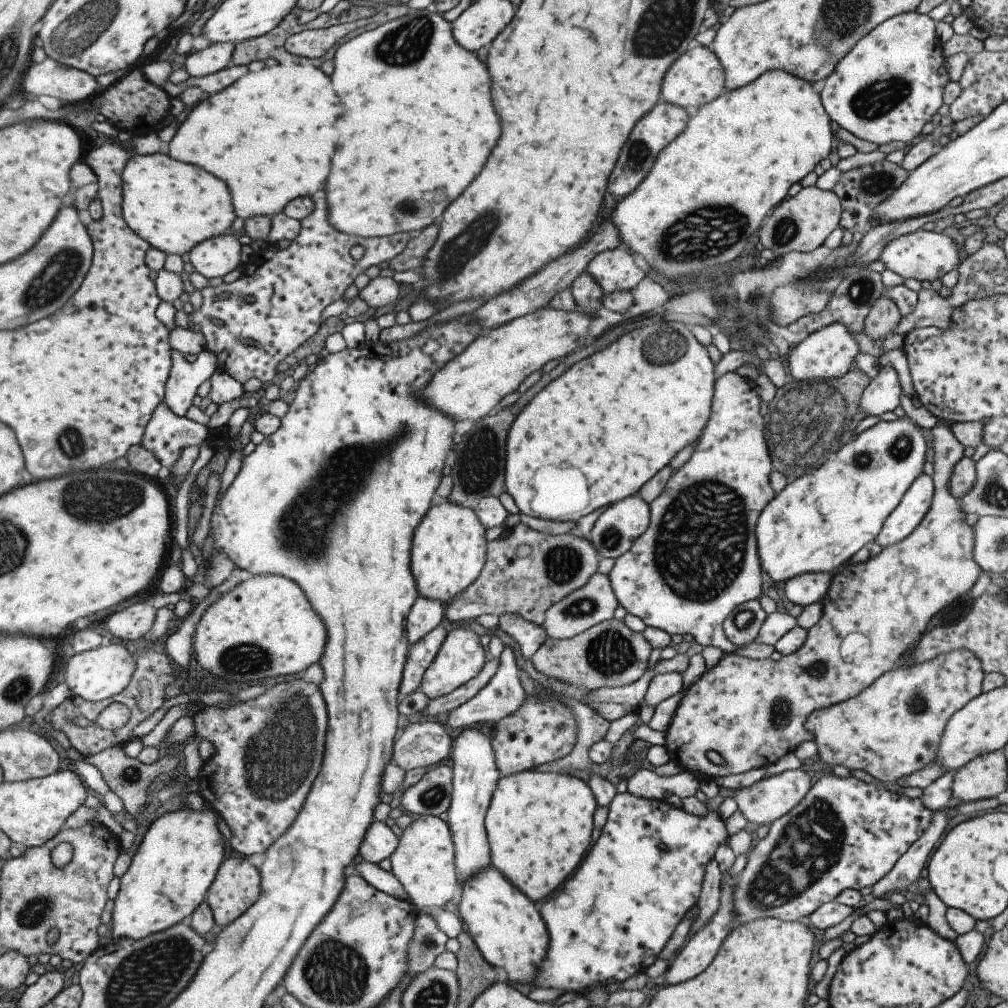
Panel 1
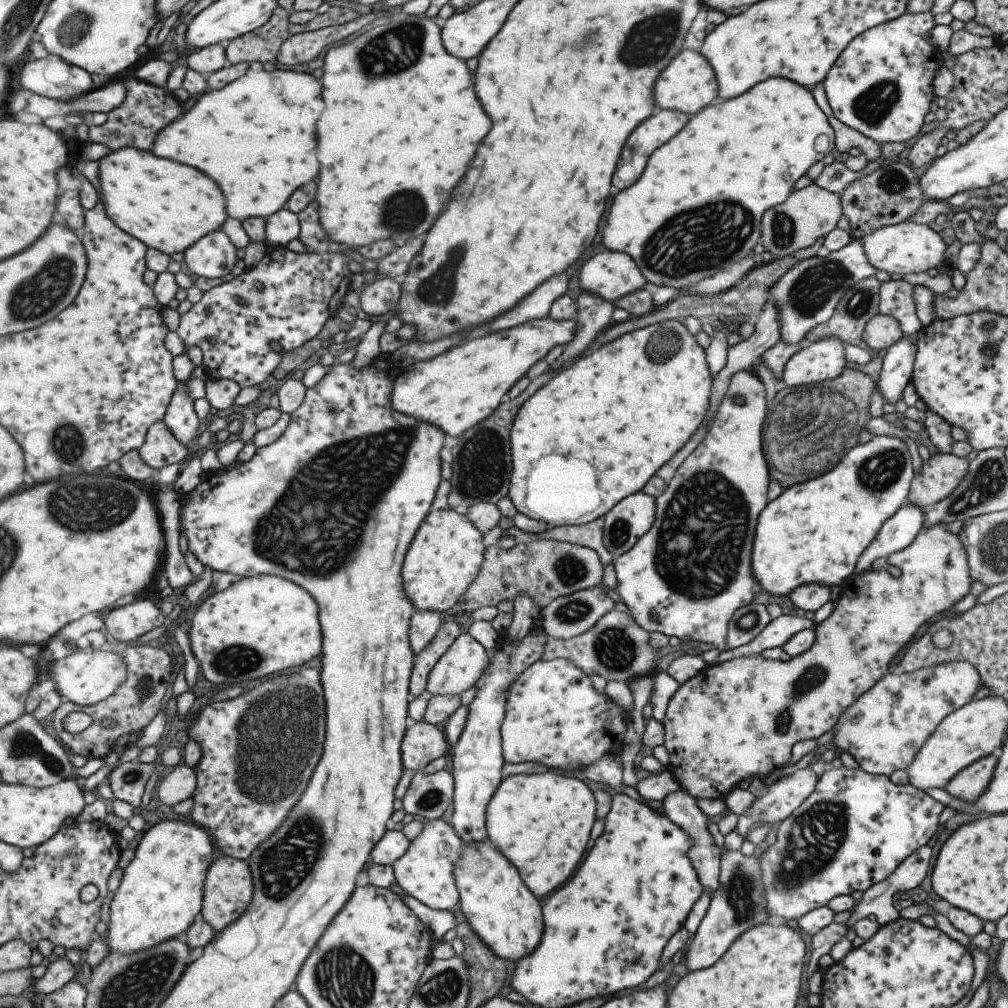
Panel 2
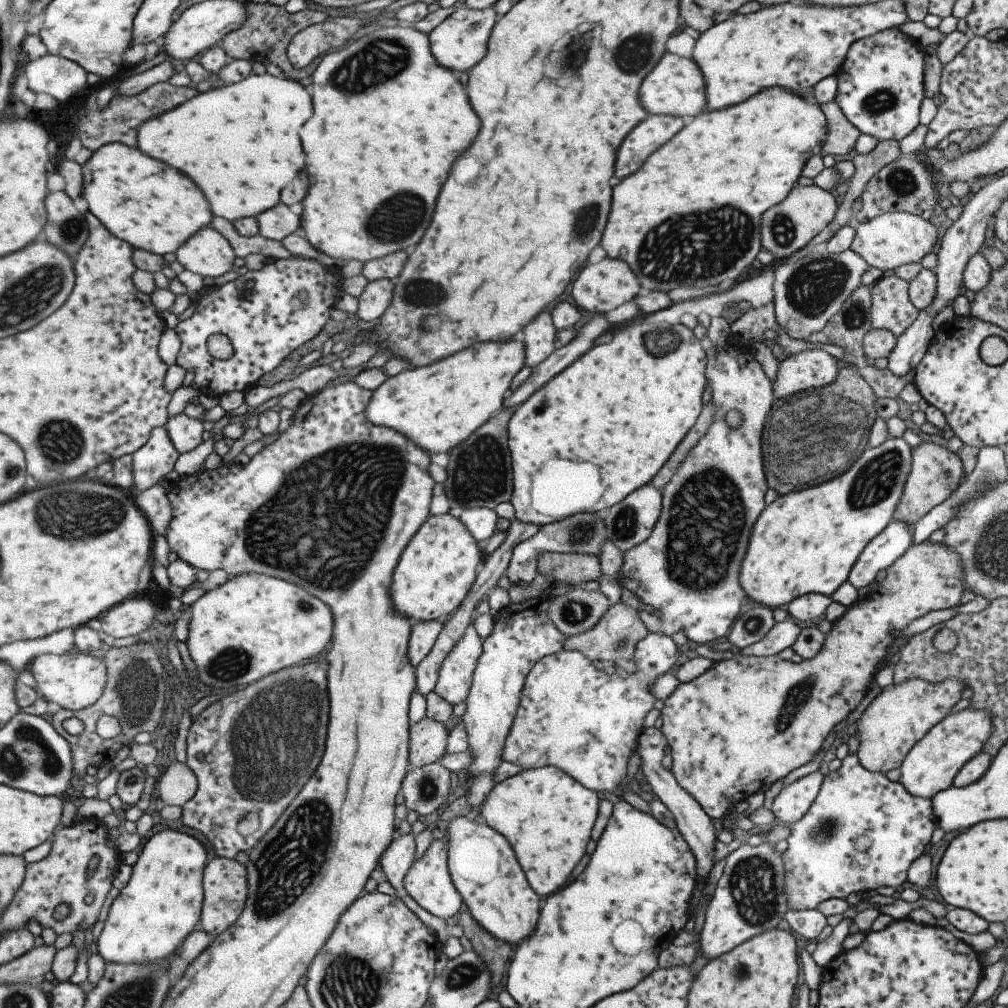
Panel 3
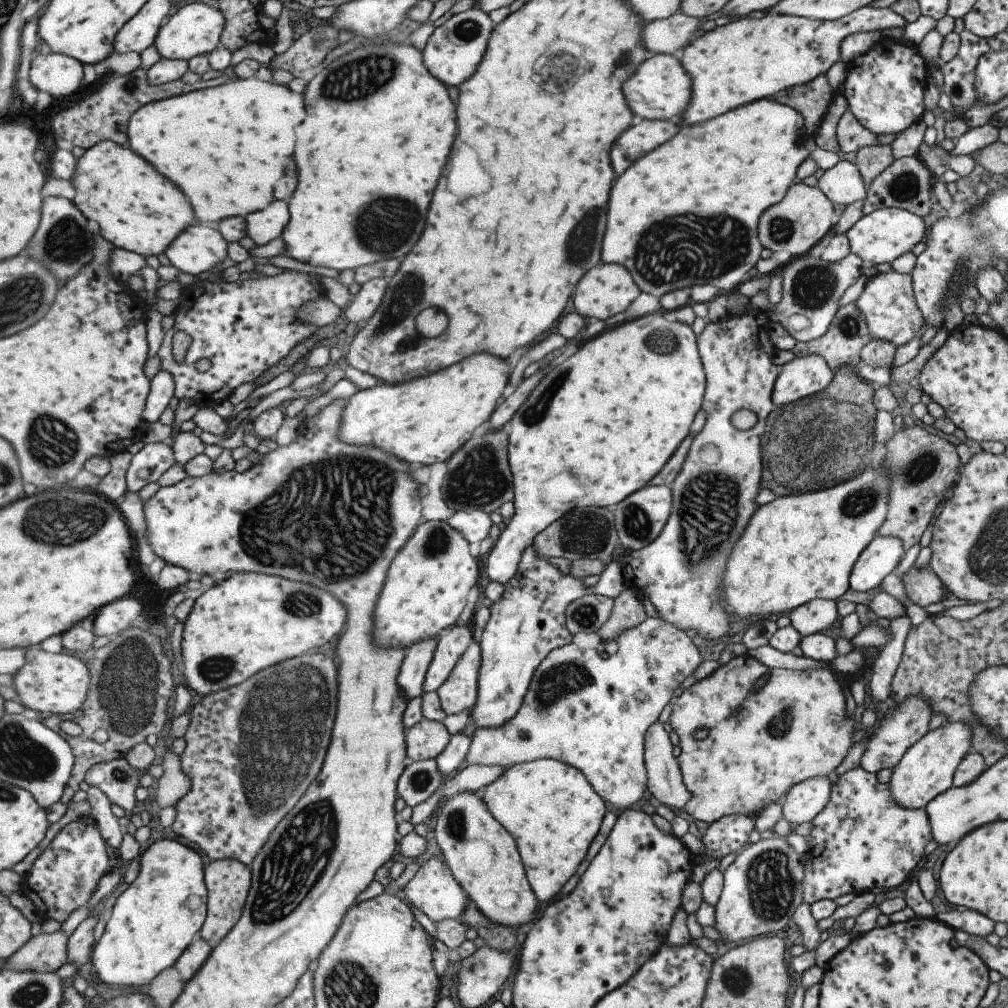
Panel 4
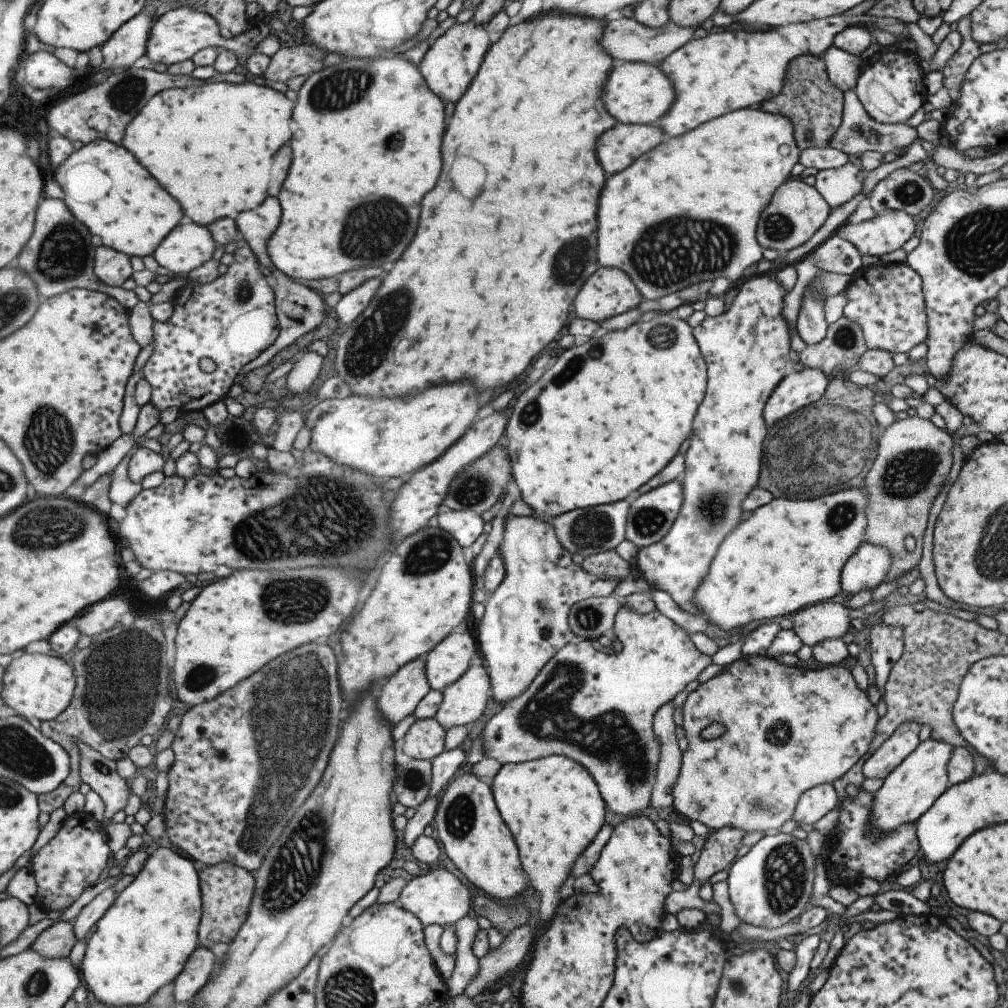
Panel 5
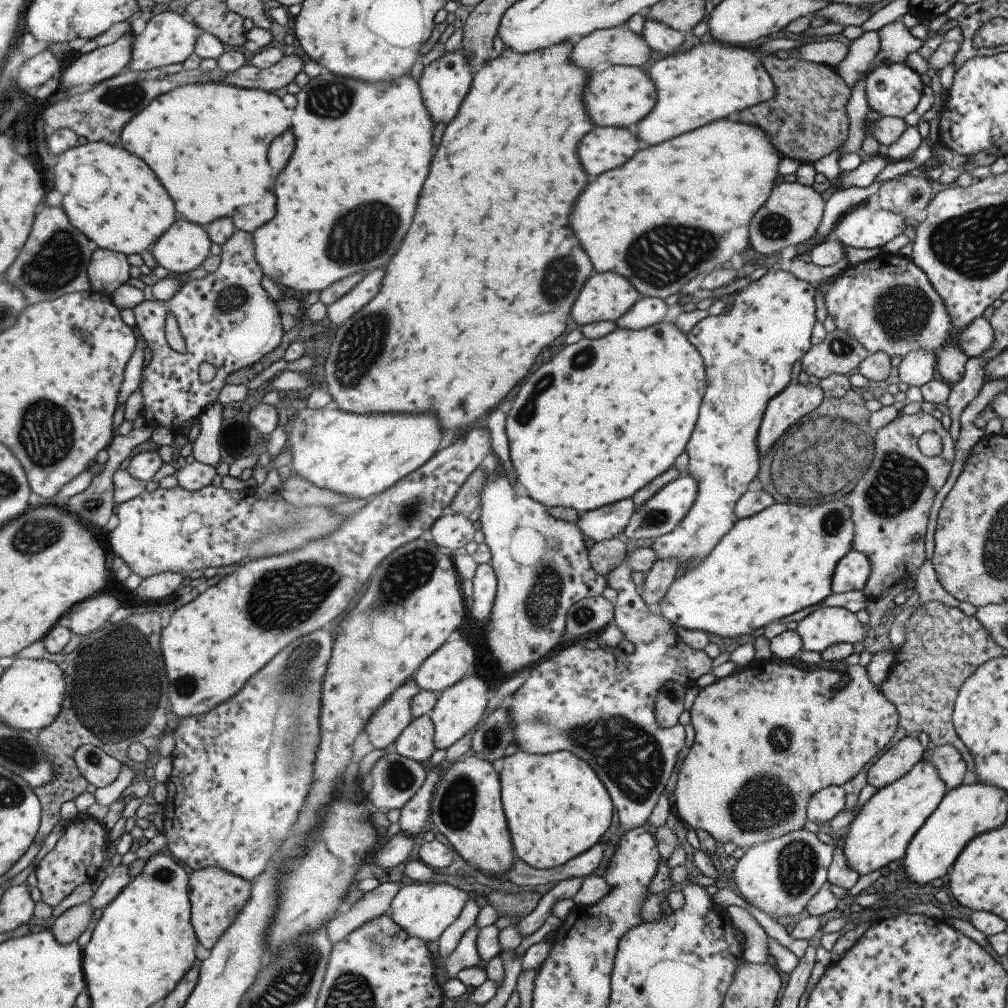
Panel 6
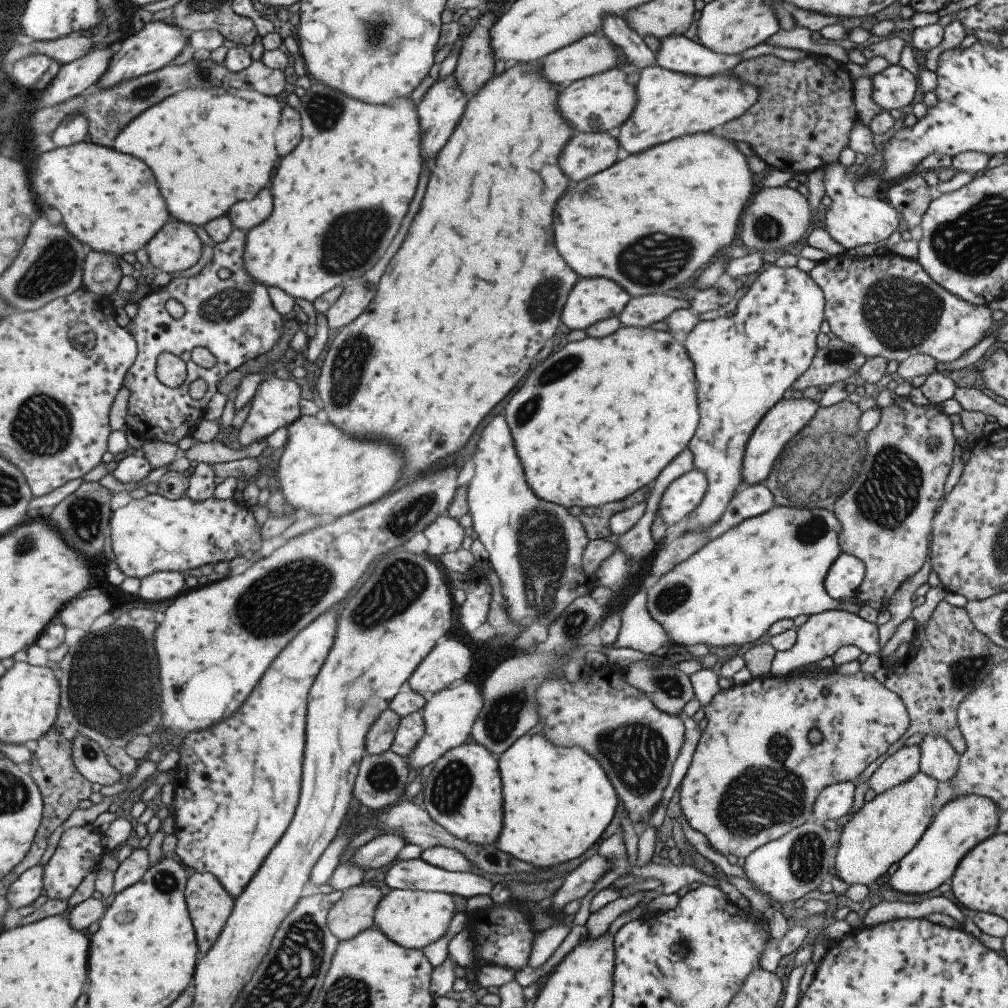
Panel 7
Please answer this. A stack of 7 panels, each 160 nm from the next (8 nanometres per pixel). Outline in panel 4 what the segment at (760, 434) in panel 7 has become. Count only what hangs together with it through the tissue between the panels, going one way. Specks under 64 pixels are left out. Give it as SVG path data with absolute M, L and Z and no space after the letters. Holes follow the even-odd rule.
M809 355L793 358L791 362L780 366L771 392L774 407L801 400L823 391L831 382L833 373L821 356Z

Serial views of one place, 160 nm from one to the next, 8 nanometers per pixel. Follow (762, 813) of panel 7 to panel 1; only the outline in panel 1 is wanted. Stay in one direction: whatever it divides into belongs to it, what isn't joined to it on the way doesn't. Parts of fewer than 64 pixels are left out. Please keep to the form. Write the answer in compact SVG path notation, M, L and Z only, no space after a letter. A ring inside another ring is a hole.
M936 424L931 429L931 434L933 436L933 490L932 499L927 509L927 512L923 515L923 518L919 521L919 524L907 535L903 540L897 541L896 543L890 544L887 547L883 547L879 554L866 559L864 562L852 564L850 566L845 566L841 572L833 574L830 580L830 585L828 586L826 595L822 600L822 613L821 618L813 625L808 628L805 640L803 644L791 654L782 655L779 660L769 659L750 659L745 657L740 657L733 653L723 654L719 661L712 666L710 670L705 671L699 680L696 680L689 688L686 688L682 692L681 700L678 702L677 708L671 717L669 726L667 727L665 734L664 747L667 749L668 755L672 761L677 762L681 768L685 771L689 771L691 775L697 777L699 780L711 780L712 778L724 777L725 775L736 775L747 772L751 769L756 769L759 767L767 767L773 762L777 762L779 758L785 756L788 752L795 749L798 744L805 742L805 740L813 740L814 735L806 731L804 727L805 719L810 712L816 711L817 709L827 708L828 706L843 702L852 696L855 696L858 692L861 692L866 686L869 686L878 676L881 676L885 670L891 670L895 660L899 660L903 656L903 652L907 652L917 640L919 636L925 632L931 616L935 616L939 610L943 610L951 600L955 600L957 596L965 594L973 582L977 580L979 572L982 570L979 565L974 561L972 557L972 548L974 547L974 530L972 526L965 523L964 512L961 510L958 499L956 499L948 489L949 477L952 473L952 468L954 464L963 457L962 444L959 444L951 431L947 426L943 424ZM847 634L861 634L867 638L867 654L861 656L857 662L844 662L839 653L839 643ZM711 750L711 752L717 752L721 756L721 764L717 765L711 763L706 757L705 752Z

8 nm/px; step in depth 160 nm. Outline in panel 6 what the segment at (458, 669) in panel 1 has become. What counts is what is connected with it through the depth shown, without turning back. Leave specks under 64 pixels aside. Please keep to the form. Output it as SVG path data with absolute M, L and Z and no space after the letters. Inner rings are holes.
M470 671L462 680L441 692L441 696L428 713L434 728L433 748L435 750L447 750L454 742L469 732L475 724L480 722L487 706L484 694L487 690L485 682Z

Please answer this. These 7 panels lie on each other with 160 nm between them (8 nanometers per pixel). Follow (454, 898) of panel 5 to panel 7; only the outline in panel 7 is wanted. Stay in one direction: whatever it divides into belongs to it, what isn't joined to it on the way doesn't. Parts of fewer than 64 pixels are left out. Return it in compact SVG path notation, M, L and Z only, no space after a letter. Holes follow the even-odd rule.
M391 889L377 903L374 912L374 926L395 944L406 949L421 949L435 942L445 933L449 920L455 913L455 904L449 893L439 891L418 891Z

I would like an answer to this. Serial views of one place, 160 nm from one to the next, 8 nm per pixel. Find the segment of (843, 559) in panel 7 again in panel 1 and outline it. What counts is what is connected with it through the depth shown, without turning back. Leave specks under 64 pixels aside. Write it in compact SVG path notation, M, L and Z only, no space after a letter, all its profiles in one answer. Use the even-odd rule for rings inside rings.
M921 473L905 491L899 504L883 521L874 541L883 548L903 540L927 512L932 499L932 490L932 477Z

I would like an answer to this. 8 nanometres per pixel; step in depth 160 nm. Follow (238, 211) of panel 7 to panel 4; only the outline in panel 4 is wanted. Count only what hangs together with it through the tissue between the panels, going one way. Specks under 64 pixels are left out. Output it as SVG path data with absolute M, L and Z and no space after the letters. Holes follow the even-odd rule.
M273 200L263 210L247 215L245 218L249 238L257 246L261 246L284 232L290 218L288 204L285 201Z

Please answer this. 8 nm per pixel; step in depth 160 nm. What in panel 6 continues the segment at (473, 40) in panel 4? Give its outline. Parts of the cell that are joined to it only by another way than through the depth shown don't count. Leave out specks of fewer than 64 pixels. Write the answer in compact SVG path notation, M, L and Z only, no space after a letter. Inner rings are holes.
M461 49L455 50L455 52L447 52L447 54L444 52L437 60L423 68L423 74L418 81L418 88L421 94L421 102L423 102L433 124L441 122L447 125L451 122L451 118L455 116L457 108L461 106L463 98L469 92L472 74L473 72L471 72Z

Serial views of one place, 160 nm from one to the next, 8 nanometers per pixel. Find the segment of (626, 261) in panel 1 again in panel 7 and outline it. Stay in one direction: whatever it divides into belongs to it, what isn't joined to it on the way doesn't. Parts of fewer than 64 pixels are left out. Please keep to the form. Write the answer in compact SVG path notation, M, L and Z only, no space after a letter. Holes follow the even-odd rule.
M579 278L563 305L561 322L570 331L584 331L590 324L617 317L630 297L624 288L611 279Z

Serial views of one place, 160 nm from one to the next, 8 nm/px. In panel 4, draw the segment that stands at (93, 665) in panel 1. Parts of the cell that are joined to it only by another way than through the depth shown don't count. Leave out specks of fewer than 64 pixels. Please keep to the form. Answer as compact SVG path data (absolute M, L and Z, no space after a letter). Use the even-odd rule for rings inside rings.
M39 650L28 654L26 665L15 676L16 688L25 708L53 715L74 713L84 706L92 686L92 670L88 663L71 652L47 653Z

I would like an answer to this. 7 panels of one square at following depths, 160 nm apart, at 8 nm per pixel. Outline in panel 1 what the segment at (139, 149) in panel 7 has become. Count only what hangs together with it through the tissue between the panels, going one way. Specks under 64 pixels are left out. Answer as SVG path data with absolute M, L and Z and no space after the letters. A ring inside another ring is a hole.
M279 63L271 67L263 67L259 71L250 72L243 79L239 79L232 87L226 88L224 91L211 95L207 99L203 99L188 114L187 118L177 128L174 137L166 144L166 151L177 160L191 163L203 168L209 168L215 176L221 177L232 189L233 204L236 208L236 215L245 221L254 216L272 217L277 213L283 212L285 206L291 203L293 199L301 197L310 197L315 192L325 188L325 178L329 174L329 160L337 142L337 136L333 134L335 128L335 118L331 118L329 114L341 114L341 108L337 106L337 98L333 98L333 88L331 88L331 80L327 78L319 67L311 65L301 66L292 64L290 66L280 65Z

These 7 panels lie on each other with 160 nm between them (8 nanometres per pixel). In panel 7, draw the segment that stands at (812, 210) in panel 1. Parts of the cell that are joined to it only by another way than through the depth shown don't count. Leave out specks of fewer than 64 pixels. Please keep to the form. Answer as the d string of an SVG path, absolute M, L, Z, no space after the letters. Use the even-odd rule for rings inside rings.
M787 186L764 187L759 190L751 204L746 206L740 214L738 224L738 240L748 249L757 250L762 253L763 250L780 250L785 244L795 244L801 240L801 235L809 226L809 220L812 217L808 200L795 189Z

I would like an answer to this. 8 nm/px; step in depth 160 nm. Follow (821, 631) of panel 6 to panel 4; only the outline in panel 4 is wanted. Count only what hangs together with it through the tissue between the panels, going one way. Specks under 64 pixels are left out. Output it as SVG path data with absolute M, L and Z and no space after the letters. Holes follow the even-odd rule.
M815 599L793 608L789 612L789 621L800 637L805 638L829 628L837 616L839 614L833 600Z

